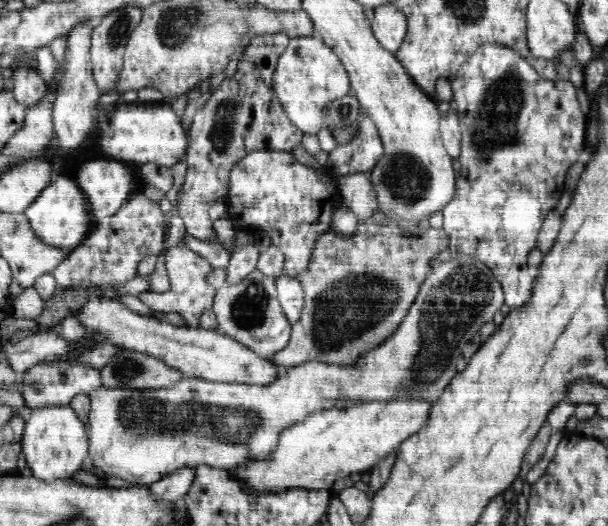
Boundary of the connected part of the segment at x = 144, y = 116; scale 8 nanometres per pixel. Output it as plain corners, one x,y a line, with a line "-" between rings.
123,102
115,116
109,120
107,128
101,128
99,146
107,154
106,158
122,161
131,166
155,163
173,168
187,154
187,136
181,125
181,117
173,111
171,104
141,108

